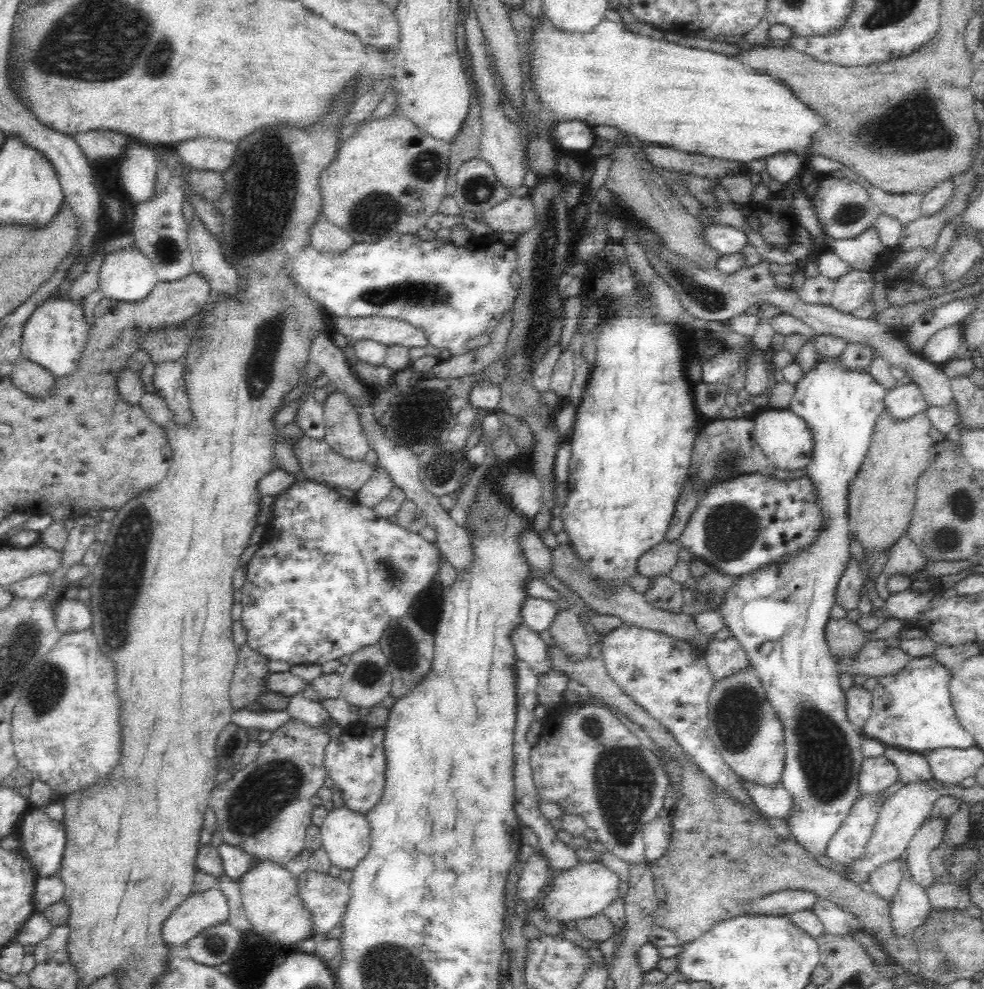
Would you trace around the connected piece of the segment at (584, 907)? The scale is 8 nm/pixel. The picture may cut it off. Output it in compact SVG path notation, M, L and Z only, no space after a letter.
M598 859L592 862L578 863L574 868L562 872L552 871L553 885L548 896L541 900L540 905L549 918L560 922L580 920L601 913L618 897L619 874L610 870Z

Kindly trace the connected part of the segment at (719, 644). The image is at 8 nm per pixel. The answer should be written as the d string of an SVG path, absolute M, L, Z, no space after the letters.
M733 636L726 640L712 638L702 653L715 682L730 674L736 674L738 670L742 670L746 666L751 666L747 652L740 641Z

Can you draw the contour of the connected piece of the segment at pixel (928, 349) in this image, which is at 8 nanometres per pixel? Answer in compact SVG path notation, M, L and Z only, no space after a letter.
M958 322L936 330L924 344L922 356L928 362L938 364L954 359L956 351L964 342L963 325Z

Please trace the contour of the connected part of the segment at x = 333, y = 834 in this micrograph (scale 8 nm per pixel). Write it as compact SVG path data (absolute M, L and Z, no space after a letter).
M337 802L334 809L326 815L319 829L322 847L326 849L331 865L338 866L342 870L356 868L369 851L372 840L367 816L350 810L340 802Z

